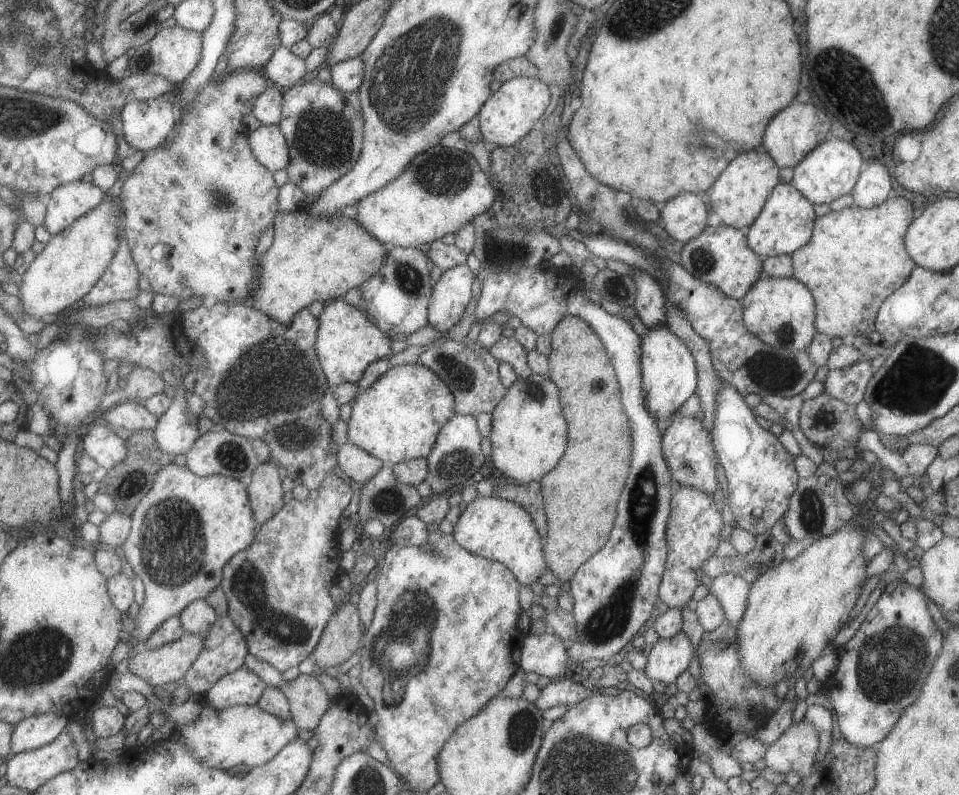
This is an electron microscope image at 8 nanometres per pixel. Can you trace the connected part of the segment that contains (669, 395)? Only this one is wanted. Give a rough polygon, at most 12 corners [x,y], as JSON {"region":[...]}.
{"region":[[666,326],[641,338],[644,405],[663,424],[695,392],[696,364]]}

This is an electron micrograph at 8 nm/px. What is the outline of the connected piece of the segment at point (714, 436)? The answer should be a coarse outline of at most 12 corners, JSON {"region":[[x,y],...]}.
{"region":[[726,383],[710,439],[733,524],[787,510],[794,456]]}

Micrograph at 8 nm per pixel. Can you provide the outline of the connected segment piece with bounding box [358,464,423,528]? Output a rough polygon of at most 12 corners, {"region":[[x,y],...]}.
{"region":[[385,464],[363,485],[363,523],[387,528],[423,506],[416,486],[403,484]]}

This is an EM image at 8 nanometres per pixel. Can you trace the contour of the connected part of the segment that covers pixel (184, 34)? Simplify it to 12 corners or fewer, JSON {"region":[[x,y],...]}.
{"region":[[177,24],[137,48],[129,73],[183,84],[204,56],[204,34]]}

